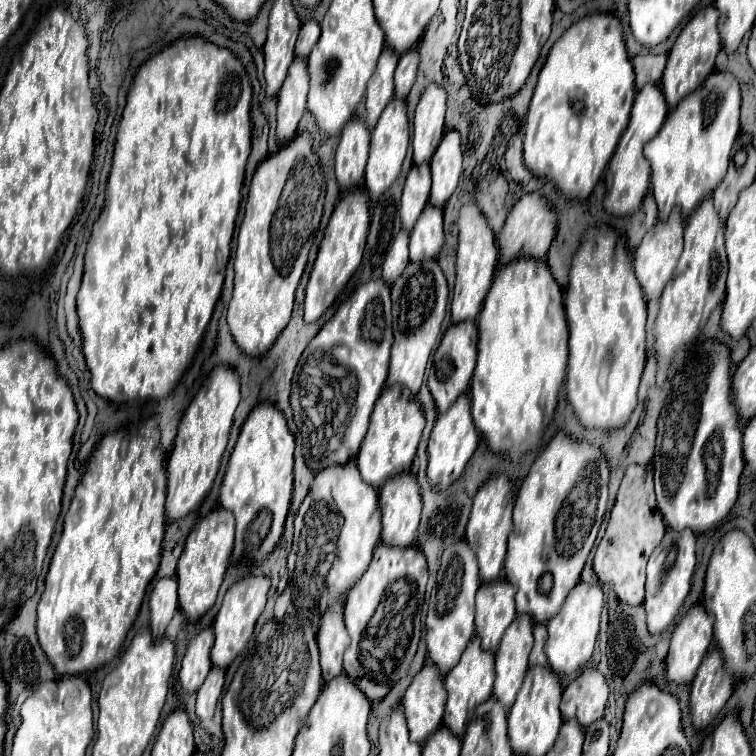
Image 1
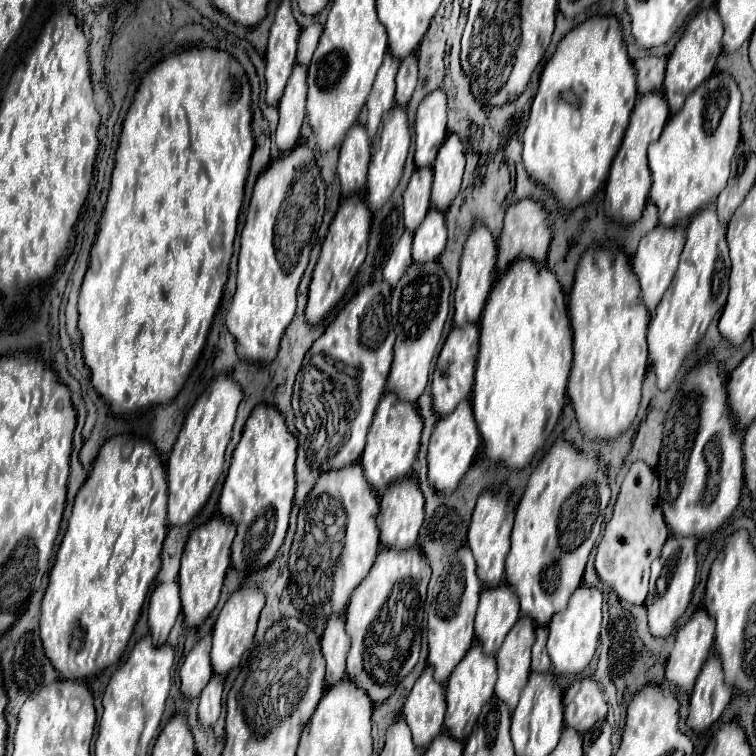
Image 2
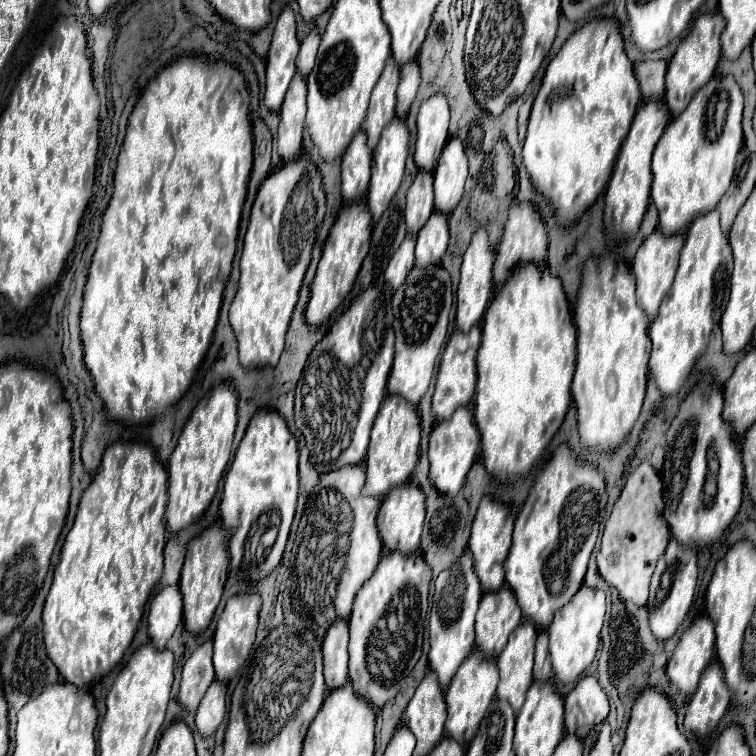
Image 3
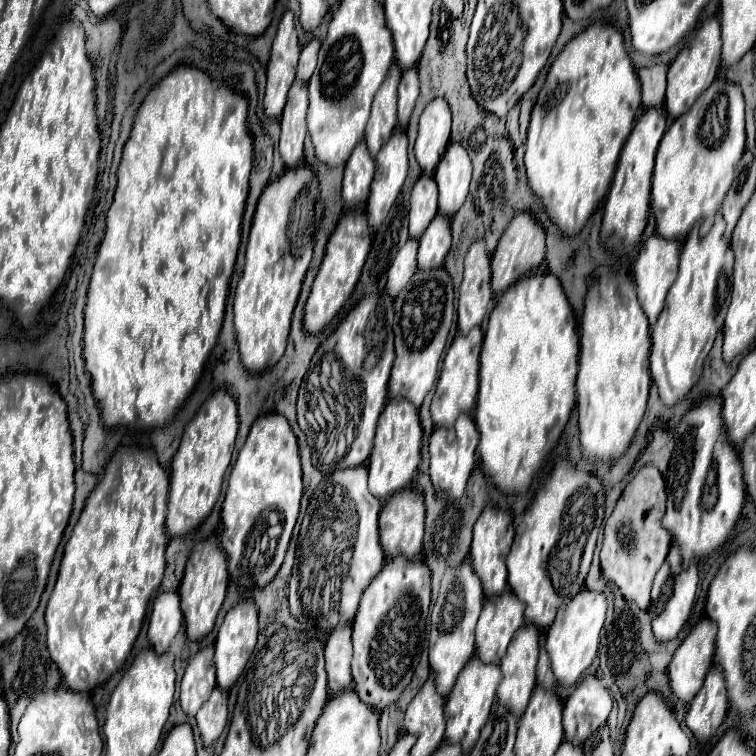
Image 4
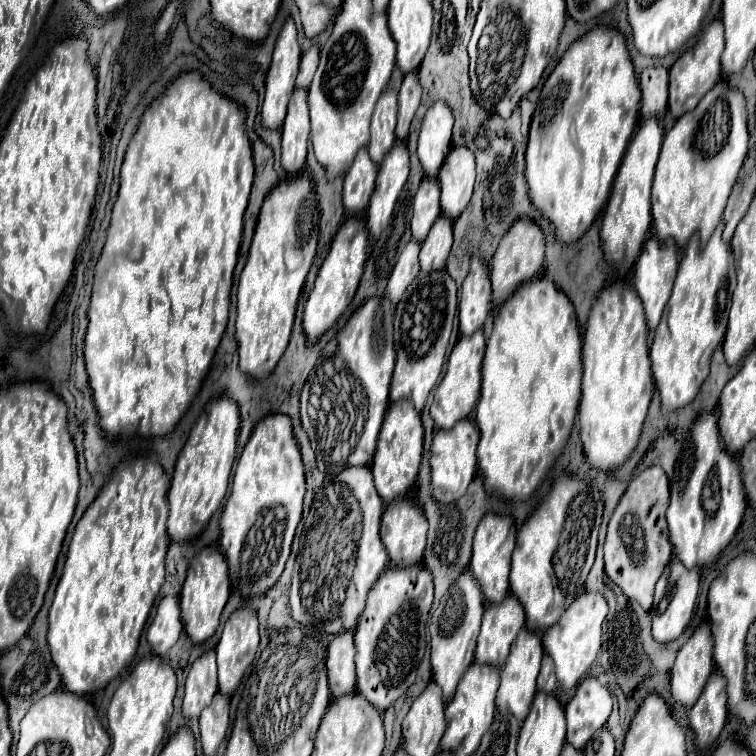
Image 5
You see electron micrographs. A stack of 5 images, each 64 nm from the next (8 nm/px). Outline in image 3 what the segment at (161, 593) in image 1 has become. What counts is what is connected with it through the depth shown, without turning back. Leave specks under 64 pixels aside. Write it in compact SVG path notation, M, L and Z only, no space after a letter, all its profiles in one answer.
M164 586L154 594L148 614L148 632L150 640L158 650L166 648L166 642L174 634L182 618L182 596L178 586Z

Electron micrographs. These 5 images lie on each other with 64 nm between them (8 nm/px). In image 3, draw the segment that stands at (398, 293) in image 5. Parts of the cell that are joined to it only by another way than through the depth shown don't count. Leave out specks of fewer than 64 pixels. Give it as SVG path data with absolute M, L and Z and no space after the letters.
M406 234L404 242L402 242L400 248L394 252L392 260L388 262L388 266L386 266L386 270L384 270L384 278L386 278L386 282L388 282L394 290L404 282L406 274L408 274L410 268L414 266L414 244L416 244L416 236Z

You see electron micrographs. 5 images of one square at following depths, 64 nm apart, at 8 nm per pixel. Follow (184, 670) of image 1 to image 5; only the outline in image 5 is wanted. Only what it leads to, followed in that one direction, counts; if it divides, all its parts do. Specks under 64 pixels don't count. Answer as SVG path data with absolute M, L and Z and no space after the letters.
M214 650L204 652L192 666L186 676L184 704L182 712L186 718L198 718L202 708L206 708L212 696L218 692L216 684L216 654Z

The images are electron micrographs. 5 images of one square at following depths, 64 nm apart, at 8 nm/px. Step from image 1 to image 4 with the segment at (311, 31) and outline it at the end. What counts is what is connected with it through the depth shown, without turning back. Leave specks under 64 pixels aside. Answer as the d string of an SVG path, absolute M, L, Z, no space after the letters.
M312 38L300 52L300 60L298 60L298 72L296 72L296 80L300 82L308 82L314 68L316 68L316 56L318 56L318 48L320 48L320 40Z

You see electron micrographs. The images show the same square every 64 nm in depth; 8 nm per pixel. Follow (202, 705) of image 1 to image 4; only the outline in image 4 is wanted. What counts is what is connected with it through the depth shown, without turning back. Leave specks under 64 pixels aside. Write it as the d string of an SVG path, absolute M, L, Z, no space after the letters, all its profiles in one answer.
M214 688L208 702L196 714L196 722L206 746L212 746L228 720L228 692L224 688Z

